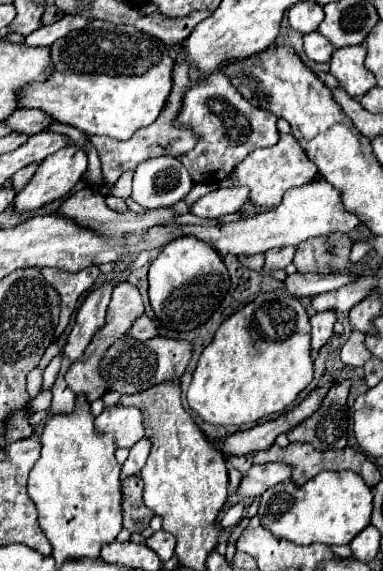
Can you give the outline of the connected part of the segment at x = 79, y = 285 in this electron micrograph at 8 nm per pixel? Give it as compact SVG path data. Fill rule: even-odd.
M91 265L77 273L67 273L61 269L41 269L41 271L43 271L43 277L49 281L49 285L53 285L61 295L61 319L55 329L55 335L61 335L65 331L65 327L69 325L77 299L81 297L83 291L93 287L93 283L99 275L99 269L97 269L97 265Z

